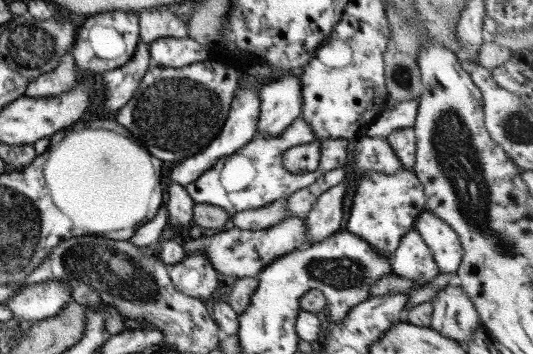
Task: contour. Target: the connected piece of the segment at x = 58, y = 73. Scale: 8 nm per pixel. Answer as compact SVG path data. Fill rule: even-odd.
M68 52L60 58L60 62L50 72L36 76L25 87L25 95L30 98L54 98L68 88L74 86L76 74L74 72L74 60Z

